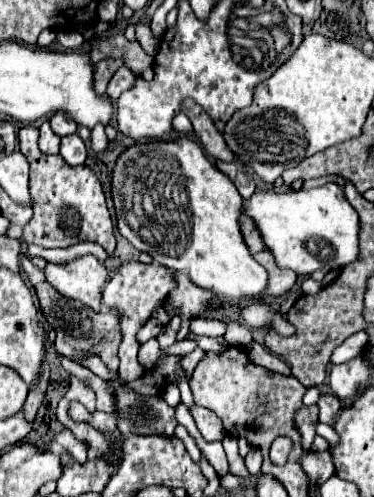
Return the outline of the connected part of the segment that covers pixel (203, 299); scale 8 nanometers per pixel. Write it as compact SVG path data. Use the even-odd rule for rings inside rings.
M174 272L172 278L176 282L176 288L168 292L162 308L166 310L166 314L170 318L180 316L182 324L176 334L176 340L184 340L190 334L190 322L194 318L208 318L208 314L210 314L208 308L216 308L216 302L220 306L224 306L224 304L228 304L228 300L220 300L212 292L206 292L204 288L190 284L190 278L182 272Z

